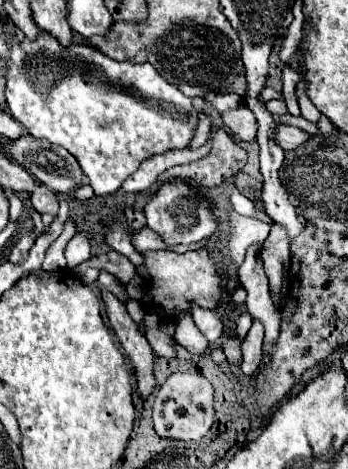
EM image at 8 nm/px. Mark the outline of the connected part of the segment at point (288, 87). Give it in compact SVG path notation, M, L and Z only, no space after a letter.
M286 65L282 72L283 95L288 112L293 116L301 116L297 97L294 92L298 79L298 74L289 65Z

